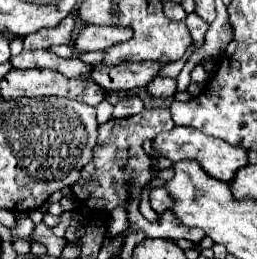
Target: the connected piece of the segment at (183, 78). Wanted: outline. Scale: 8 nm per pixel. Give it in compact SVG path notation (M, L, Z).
M187 61L185 63L185 67L181 69L181 73L179 73L179 77L177 77L177 91L185 91L187 89L187 85L191 83L191 77L189 77L189 73L193 71L193 63L191 61Z

